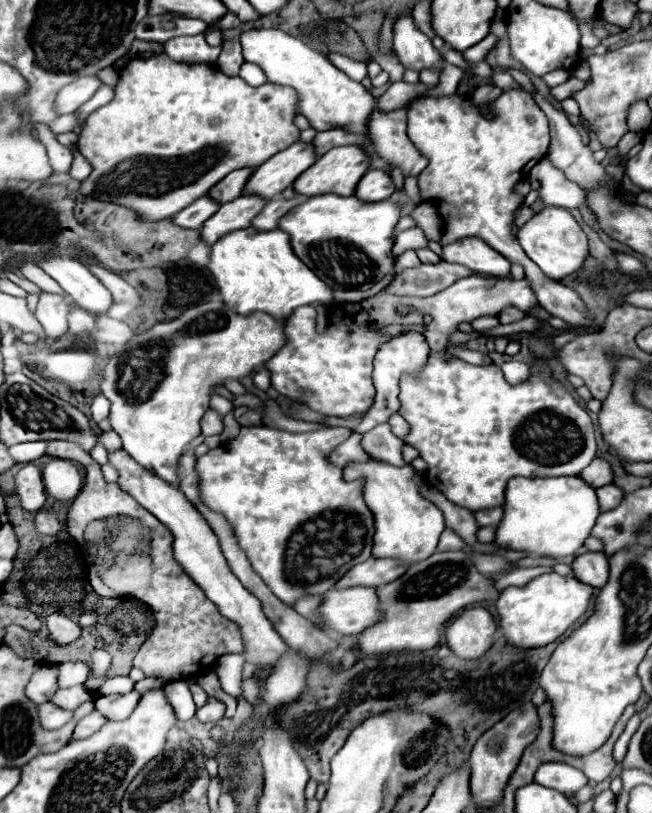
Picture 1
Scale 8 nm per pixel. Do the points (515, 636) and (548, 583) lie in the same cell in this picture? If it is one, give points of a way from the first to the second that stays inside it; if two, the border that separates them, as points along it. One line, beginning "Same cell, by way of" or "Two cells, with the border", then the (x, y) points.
Same cell, by way of (516, 630)

